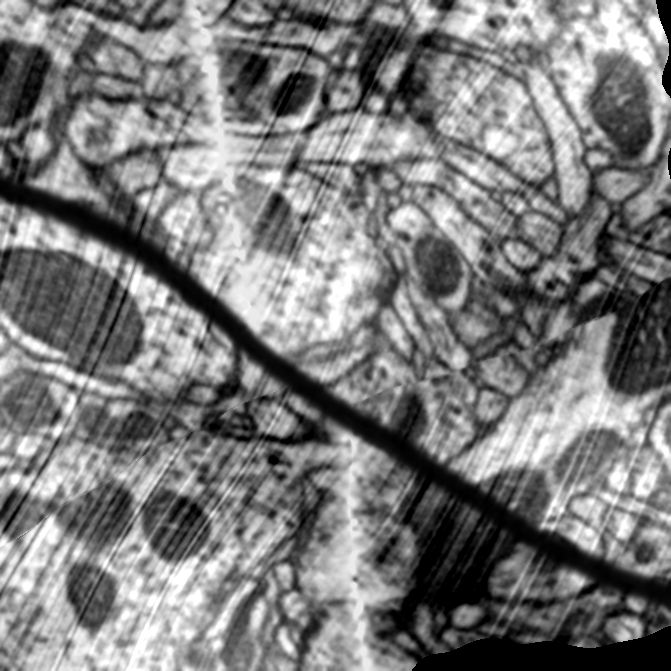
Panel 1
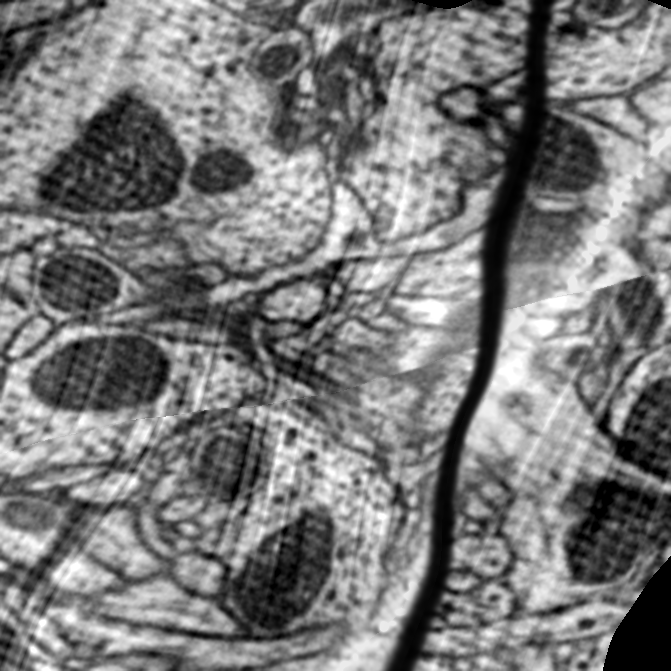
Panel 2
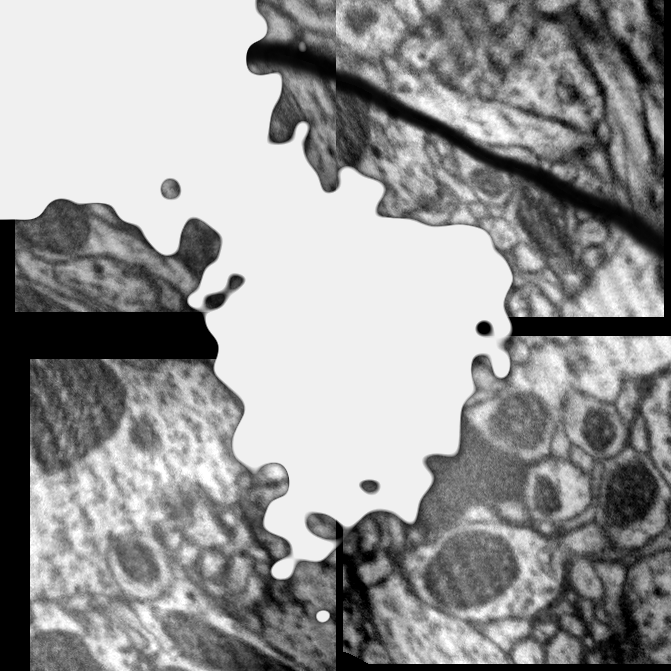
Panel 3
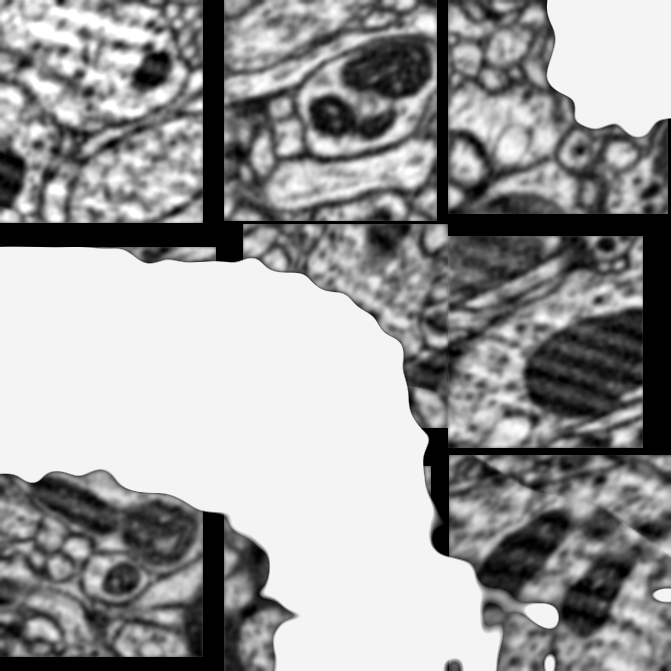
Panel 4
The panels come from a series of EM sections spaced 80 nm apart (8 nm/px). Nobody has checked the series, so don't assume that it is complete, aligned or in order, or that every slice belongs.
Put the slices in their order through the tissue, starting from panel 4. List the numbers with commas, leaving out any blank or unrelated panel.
4, 1, 2, 3

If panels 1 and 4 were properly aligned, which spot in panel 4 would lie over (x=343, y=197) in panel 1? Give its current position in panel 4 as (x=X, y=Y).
(x=322, y=234)

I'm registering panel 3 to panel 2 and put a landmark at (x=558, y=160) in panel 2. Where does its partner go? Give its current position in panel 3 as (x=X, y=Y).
(x=479, y=564)

